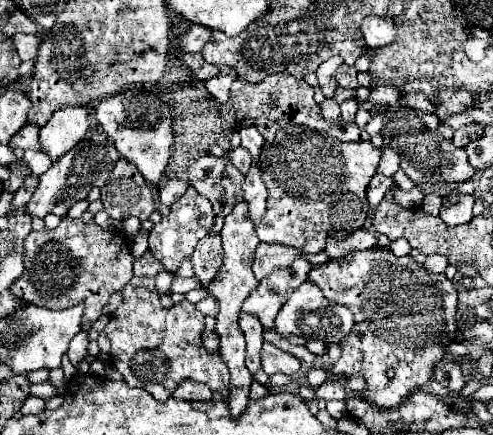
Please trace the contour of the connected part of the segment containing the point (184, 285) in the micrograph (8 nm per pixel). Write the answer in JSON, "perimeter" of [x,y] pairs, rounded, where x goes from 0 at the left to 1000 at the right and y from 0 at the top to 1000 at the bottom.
{"perimeter":[[[353,637],[353,651],[345,660],[349,674],[381,674],[385,664],[398,664],[398,660],[410,660],[394,637],[385,641],[369,641],[369,637]]]}

